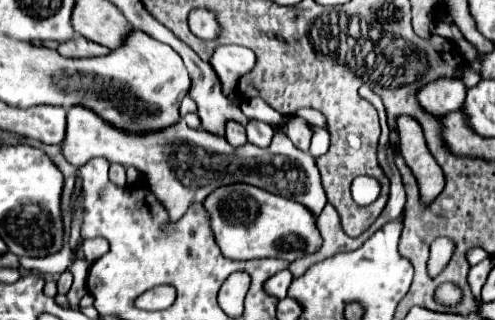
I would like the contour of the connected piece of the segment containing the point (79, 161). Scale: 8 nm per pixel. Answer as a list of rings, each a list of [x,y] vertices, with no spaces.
[[[261,98],[243,102],[241,110],[249,119],[267,122],[273,126],[273,140],[267,148],[259,148],[255,144],[231,146],[227,138],[219,134],[211,134],[205,130],[193,130],[185,124],[185,120],[169,126],[161,134],[127,134],[123,130],[115,130],[107,126],[99,116],[91,114],[91,110],[83,110],[83,106],[73,106],[67,112],[67,138],[63,142],[63,154],[67,162],[75,168],[81,168],[87,160],[103,156],[109,162],[117,162],[123,166],[135,166],[141,174],[149,178],[155,194],[165,202],[169,210],[169,219],[175,223],[183,216],[183,210],[191,202],[203,202],[213,190],[245,182],[249,186],[259,186],[271,194],[301,202],[315,216],[321,214],[327,204],[327,194],[321,184],[321,174],[315,164],[315,158],[309,152],[303,152],[293,146],[293,142],[285,133],[285,116],[273,110]]]

